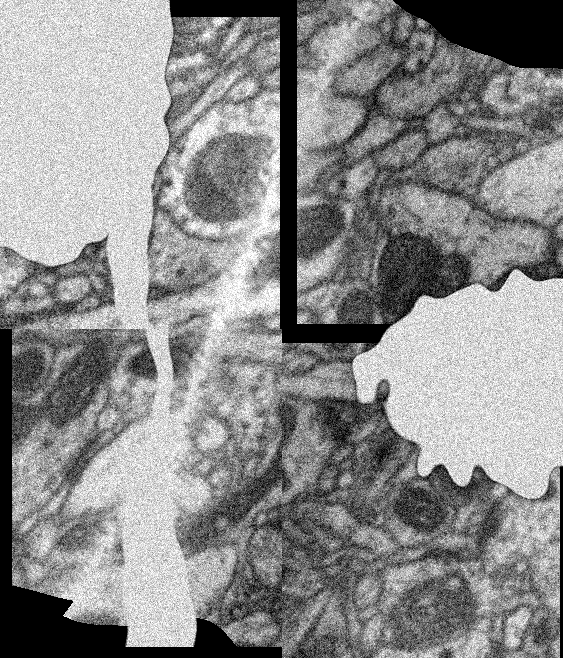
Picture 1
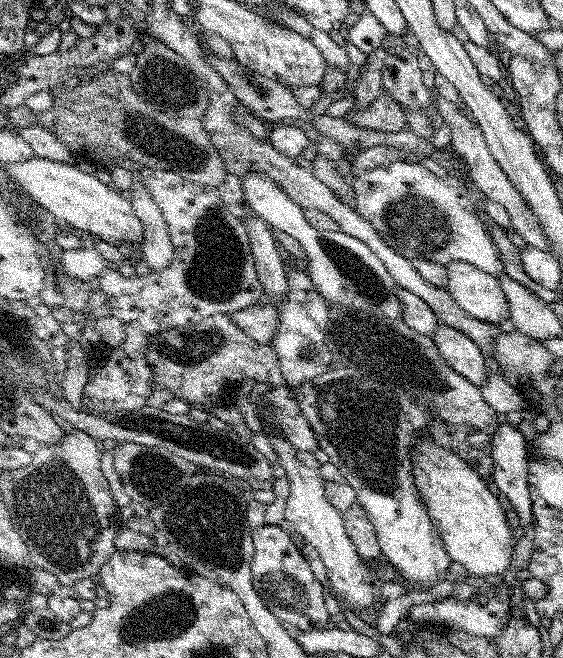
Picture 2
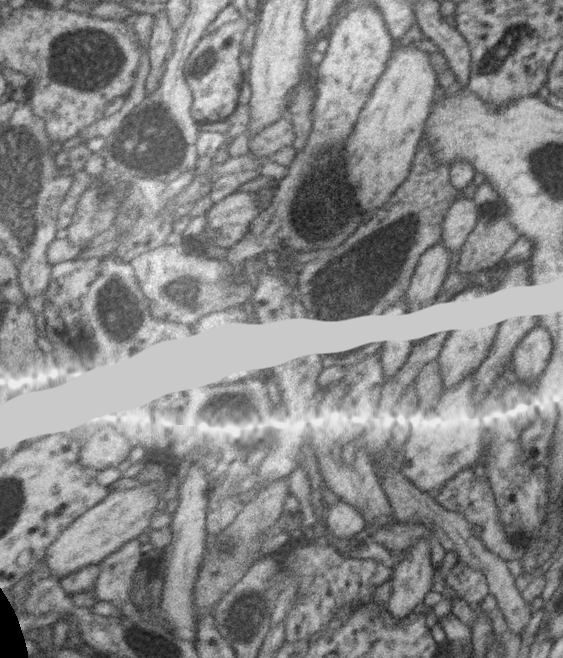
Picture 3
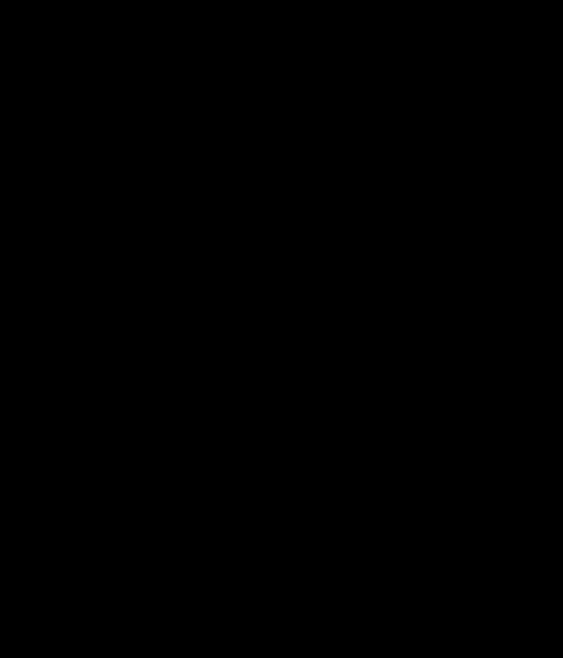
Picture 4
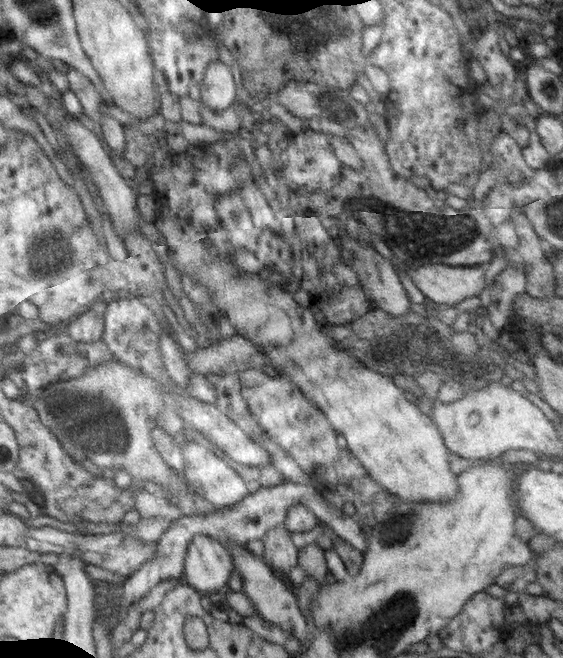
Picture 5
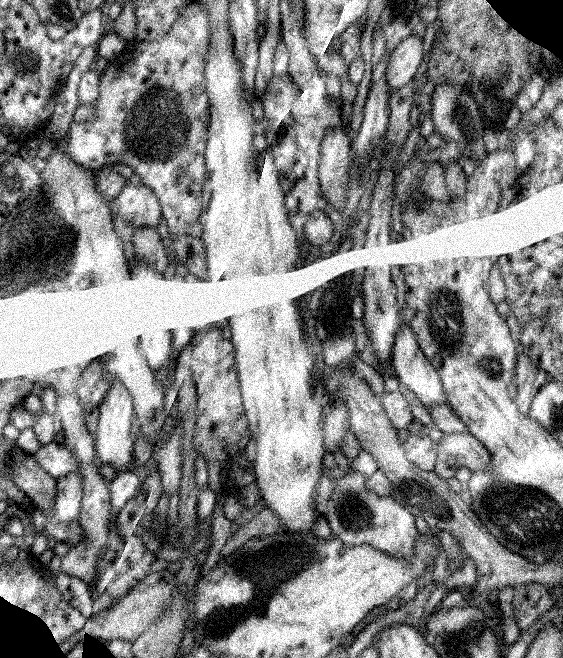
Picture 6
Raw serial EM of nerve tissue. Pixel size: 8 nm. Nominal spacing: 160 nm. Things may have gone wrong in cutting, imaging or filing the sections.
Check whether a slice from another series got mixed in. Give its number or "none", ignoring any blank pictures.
none

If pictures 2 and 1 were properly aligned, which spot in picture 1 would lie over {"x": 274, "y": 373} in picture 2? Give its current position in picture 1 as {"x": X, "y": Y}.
{"x": 336, "y": 368}

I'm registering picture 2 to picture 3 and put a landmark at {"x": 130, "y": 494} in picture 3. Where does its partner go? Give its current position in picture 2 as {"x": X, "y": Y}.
{"x": 85, "y": 219}

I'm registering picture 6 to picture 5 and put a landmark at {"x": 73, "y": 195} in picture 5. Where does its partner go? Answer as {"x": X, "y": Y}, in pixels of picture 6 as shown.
{"x": 205, "y": 92}

